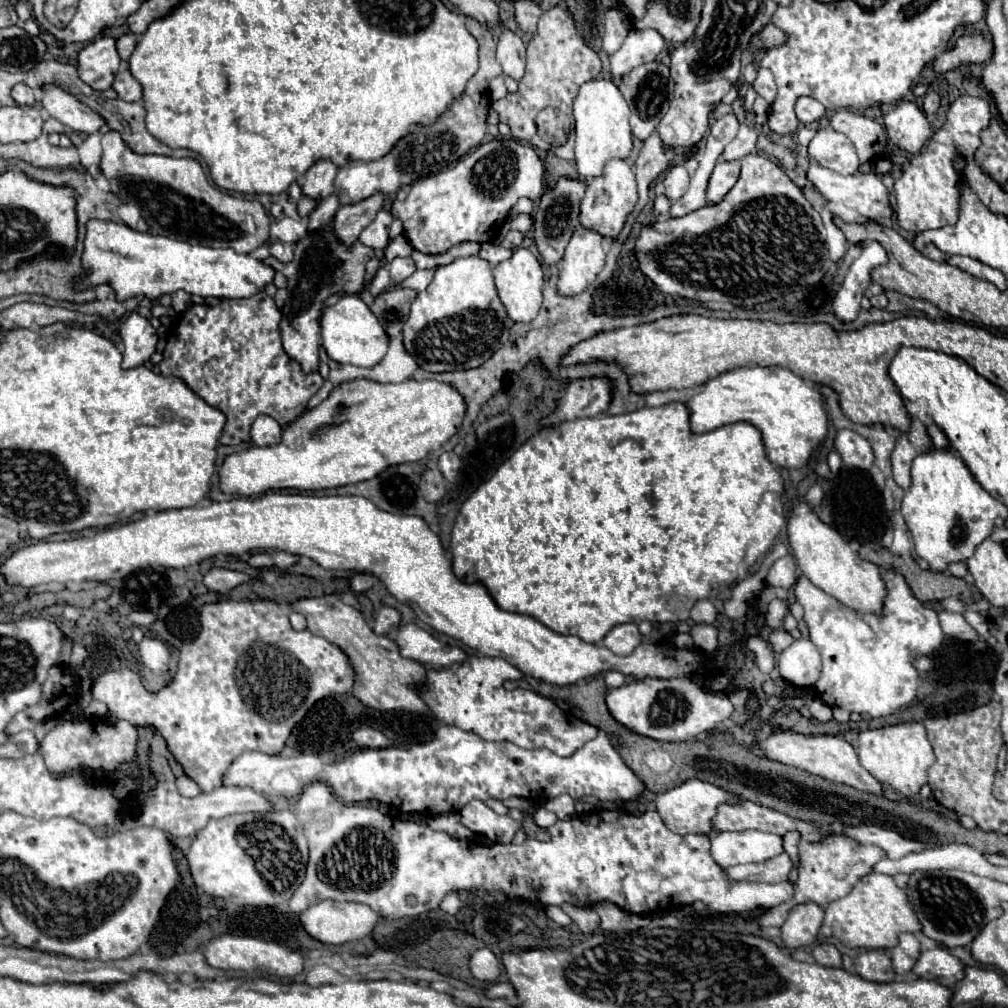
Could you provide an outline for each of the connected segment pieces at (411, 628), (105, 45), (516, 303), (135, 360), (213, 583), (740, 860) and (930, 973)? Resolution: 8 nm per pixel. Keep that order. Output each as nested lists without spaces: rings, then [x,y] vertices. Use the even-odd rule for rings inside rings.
[[[405,624],[395,636],[395,642],[399,646],[401,656],[415,658],[423,664],[433,664],[437,668],[451,666],[455,662],[463,662],[467,658],[467,652],[461,648],[451,648],[445,642],[437,640],[431,633],[420,628],[417,624]]]
[[[99,36],[79,52],[79,78],[93,90],[103,92],[113,84],[119,64],[115,38]]]
[[[517,248],[509,260],[505,260],[493,268],[493,278],[495,278],[499,298],[507,310],[509,318],[513,322],[531,322],[541,308],[541,288],[545,282],[543,268],[541,268],[539,260],[535,258],[535,254],[527,248]]]
[[[133,312],[121,326],[119,335],[123,340],[123,368],[137,368],[149,362],[155,352],[157,334],[147,318]]]
[[[211,568],[205,574],[205,578],[203,578],[203,582],[205,582],[205,586],[209,590],[221,592],[221,594],[229,592],[231,588],[235,588],[235,586],[247,582],[247,580],[249,580],[247,574],[243,574],[243,572],[231,572],[231,570],[223,570],[223,568]]]
[[[717,832],[711,844],[711,856],[723,868],[771,860],[783,852],[783,838],[771,832]]]
[[[937,946],[933,950],[921,952],[913,972],[919,978],[939,982],[939,984],[943,984],[947,988],[955,988],[957,980],[961,980],[961,976],[965,976],[965,966],[947,948]]]

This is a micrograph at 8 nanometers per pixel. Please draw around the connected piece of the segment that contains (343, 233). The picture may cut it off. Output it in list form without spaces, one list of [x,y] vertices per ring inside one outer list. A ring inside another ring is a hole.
[[[375,194],[357,204],[341,206],[333,220],[333,232],[337,232],[337,240],[341,240],[341,244],[353,244],[361,230],[373,222],[375,214],[383,208],[383,202],[385,196]]]

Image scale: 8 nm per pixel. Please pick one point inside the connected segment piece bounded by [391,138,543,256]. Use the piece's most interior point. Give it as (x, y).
(469, 203)

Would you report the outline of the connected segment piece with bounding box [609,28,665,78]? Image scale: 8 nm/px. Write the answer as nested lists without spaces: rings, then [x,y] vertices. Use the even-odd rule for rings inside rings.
[[[643,30],[643,32],[629,32],[623,46],[609,56],[611,64],[611,78],[621,78],[625,72],[631,72],[633,68],[653,62],[657,54],[665,48],[665,40],[657,30]]]

